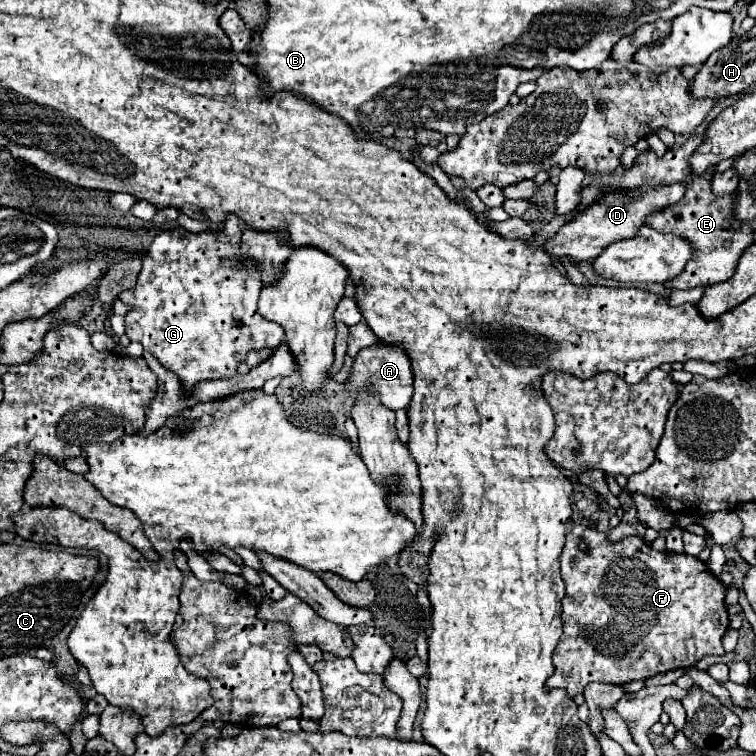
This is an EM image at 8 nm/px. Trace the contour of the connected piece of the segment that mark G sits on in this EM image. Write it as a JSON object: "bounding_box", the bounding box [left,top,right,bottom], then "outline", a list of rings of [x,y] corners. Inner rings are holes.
{"bounding_box":[119,215,283,397],"outline":[[[227,215],[219,229],[207,229],[201,233],[189,233],[183,227],[165,229],[151,243],[135,289],[127,289],[119,295],[123,303],[131,305],[131,311],[125,315],[127,337],[141,343],[143,349],[157,357],[165,369],[177,373],[183,393],[189,397],[199,381],[233,377],[237,373],[237,365],[245,361],[251,349],[275,349],[283,341],[283,327],[265,319],[257,311],[261,285],[259,265],[241,255],[237,215]]]}

